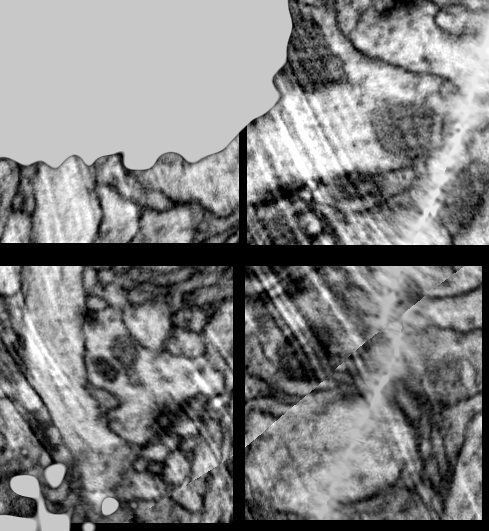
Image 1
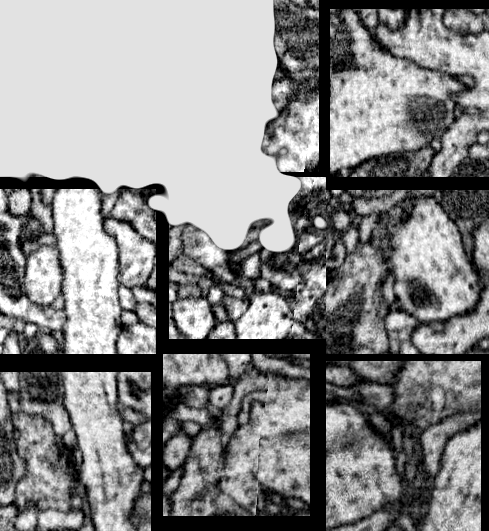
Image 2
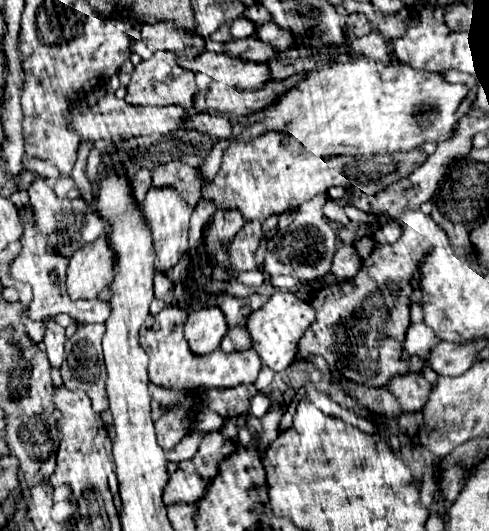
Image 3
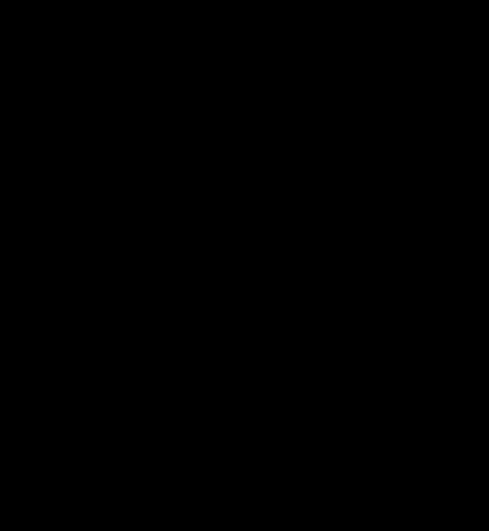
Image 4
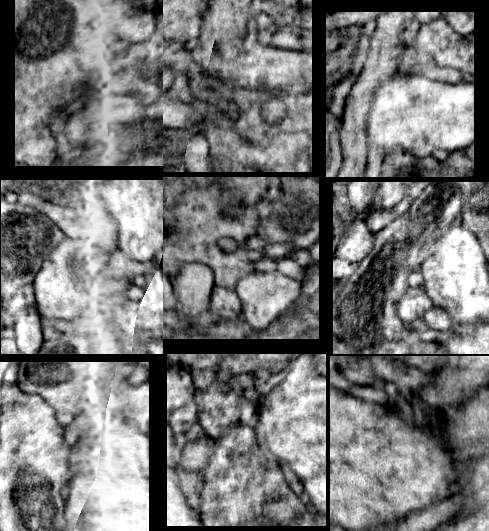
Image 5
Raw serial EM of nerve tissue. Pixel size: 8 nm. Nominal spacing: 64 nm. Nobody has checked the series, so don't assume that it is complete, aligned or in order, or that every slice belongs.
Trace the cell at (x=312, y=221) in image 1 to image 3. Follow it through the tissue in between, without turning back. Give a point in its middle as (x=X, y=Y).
(x=347, y=261)

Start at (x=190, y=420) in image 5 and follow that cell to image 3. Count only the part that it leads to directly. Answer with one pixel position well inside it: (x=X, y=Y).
(x=187, y=448)

